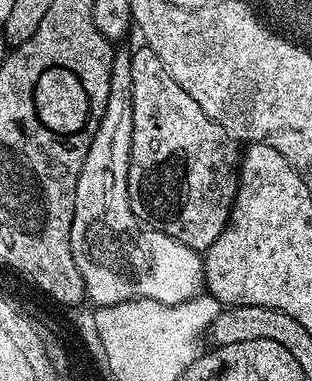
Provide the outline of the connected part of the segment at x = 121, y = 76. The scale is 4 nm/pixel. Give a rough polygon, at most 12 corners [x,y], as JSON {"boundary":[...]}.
{"boundary":[[131,53],[77,179],[74,272],[92,306],[176,305],[200,250],[133,215]]}

